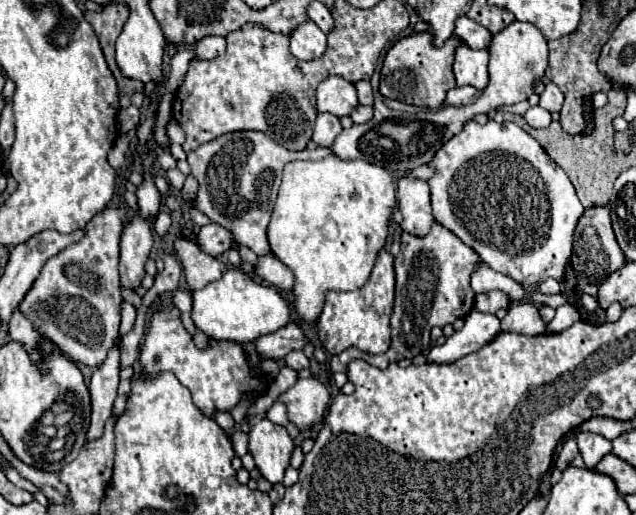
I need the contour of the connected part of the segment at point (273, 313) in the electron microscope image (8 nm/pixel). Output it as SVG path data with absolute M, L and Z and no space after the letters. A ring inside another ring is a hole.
M229 269L219 281L213 281L203 289L193 291L191 319L195 327L201 329L207 337L219 341L253 341L265 333L273 333L285 327L289 323L289 315L289 305L273 287L265 287L263 283L255 281L239 269Z

